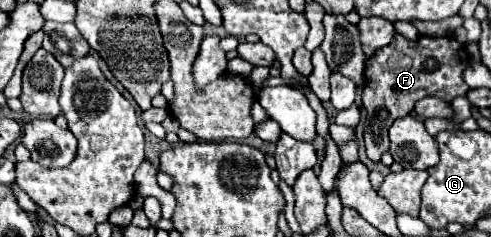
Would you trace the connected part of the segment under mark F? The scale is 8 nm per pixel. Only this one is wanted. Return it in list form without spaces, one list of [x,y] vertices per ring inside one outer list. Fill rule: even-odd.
[[[395,34],[395,40],[391,42],[391,46],[385,46],[381,50],[375,52],[375,56],[371,60],[367,60],[365,66],[365,78],[367,84],[363,88],[363,108],[367,110],[367,118],[365,118],[365,152],[367,158],[371,162],[379,162],[381,156],[385,152],[389,152],[389,128],[391,124],[401,118],[407,116],[409,112],[413,112],[413,106],[417,100],[427,98],[427,96],[437,96],[441,100],[451,102],[455,96],[465,96],[469,86],[463,80],[463,70],[467,66],[467,52],[465,46],[459,44],[453,38],[431,38],[431,36],[421,36],[419,40],[407,40],[401,34]]]

